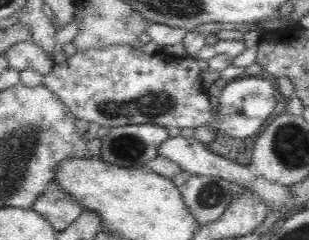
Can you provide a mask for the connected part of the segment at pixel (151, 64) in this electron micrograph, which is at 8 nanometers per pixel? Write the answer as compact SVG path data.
M129 46L77 52L64 65L43 76L42 85L54 92L76 120L96 123L110 129L156 124L170 128L197 130L207 127L213 133L234 140L256 138L267 128L277 106L275 85L270 77L240 76L221 92L216 109L203 86L198 60L159 53L148 56Z

